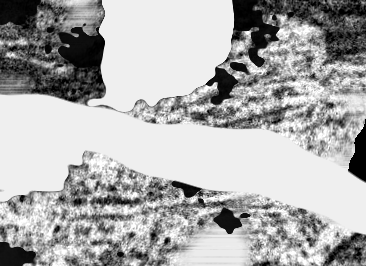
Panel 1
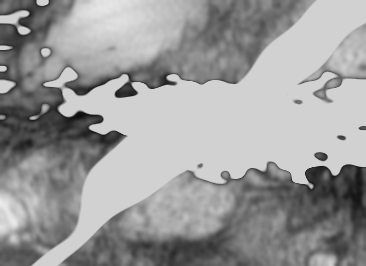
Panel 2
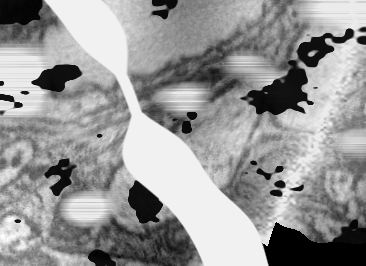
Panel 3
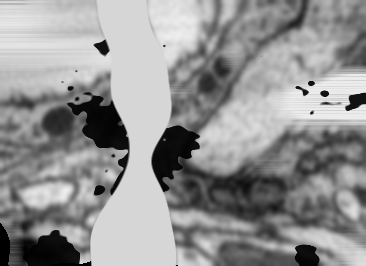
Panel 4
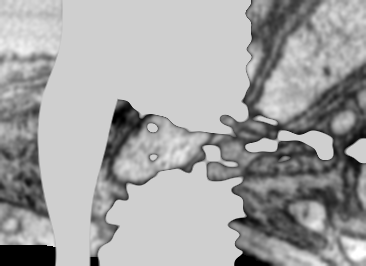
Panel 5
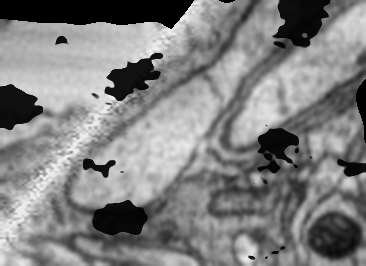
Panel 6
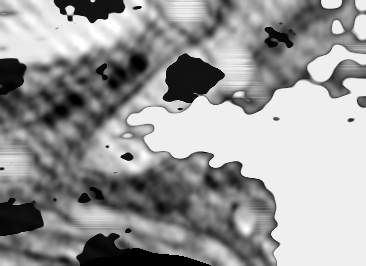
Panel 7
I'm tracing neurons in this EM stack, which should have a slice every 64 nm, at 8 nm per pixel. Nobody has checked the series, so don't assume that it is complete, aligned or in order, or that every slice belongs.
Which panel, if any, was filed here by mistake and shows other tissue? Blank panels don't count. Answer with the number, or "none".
1

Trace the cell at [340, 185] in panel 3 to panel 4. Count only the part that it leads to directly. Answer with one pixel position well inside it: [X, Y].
[349, 202]

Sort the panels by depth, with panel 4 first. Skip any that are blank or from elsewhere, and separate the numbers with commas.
4, 7, 6, 5, 2, 3

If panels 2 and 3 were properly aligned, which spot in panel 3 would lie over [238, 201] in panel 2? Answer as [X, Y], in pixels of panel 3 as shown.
[259, 140]

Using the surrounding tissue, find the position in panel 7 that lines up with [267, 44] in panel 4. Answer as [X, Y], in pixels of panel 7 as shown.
[185, 47]

